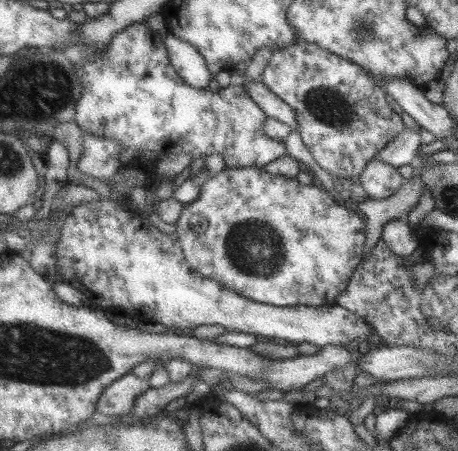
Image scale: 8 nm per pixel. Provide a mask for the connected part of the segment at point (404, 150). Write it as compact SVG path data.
M405 128L398 137L395 137L382 151L377 153L375 160L396 168L402 167L402 165L413 165L422 144L419 131Z

